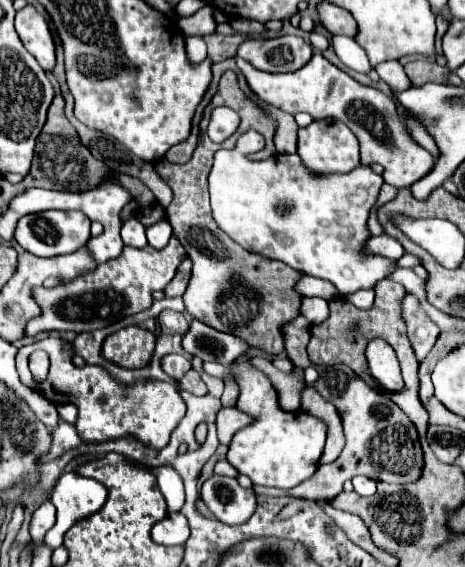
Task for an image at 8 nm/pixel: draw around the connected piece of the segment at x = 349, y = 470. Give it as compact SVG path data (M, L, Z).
M320 366L320 378L312 384L314 390L324 396L324 400L332 402L342 418L342 428L346 436L346 446L342 454L332 462L318 466L318 470L298 484L296 488L288 492L278 492L276 488L260 488L254 486L256 494L266 496L298 496L308 500L324 500L334 498L342 492L342 486L346 480L352 480L354 476L368 476L372 480L380 482L392 482L392 484L410 484L418 480L420 468L422 468L422 448L418 444L418 434L414 424L408 420L408 416L390 402L382 392L370 388L364 380L360 380L348 366Z

